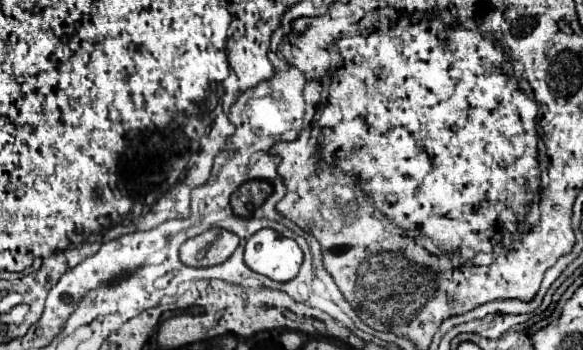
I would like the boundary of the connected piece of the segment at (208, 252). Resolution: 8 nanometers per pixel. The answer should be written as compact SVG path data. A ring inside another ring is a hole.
M209 229L181 245L181 259L191 267L207 267L229 259L239 245L239 237L227 229Z

